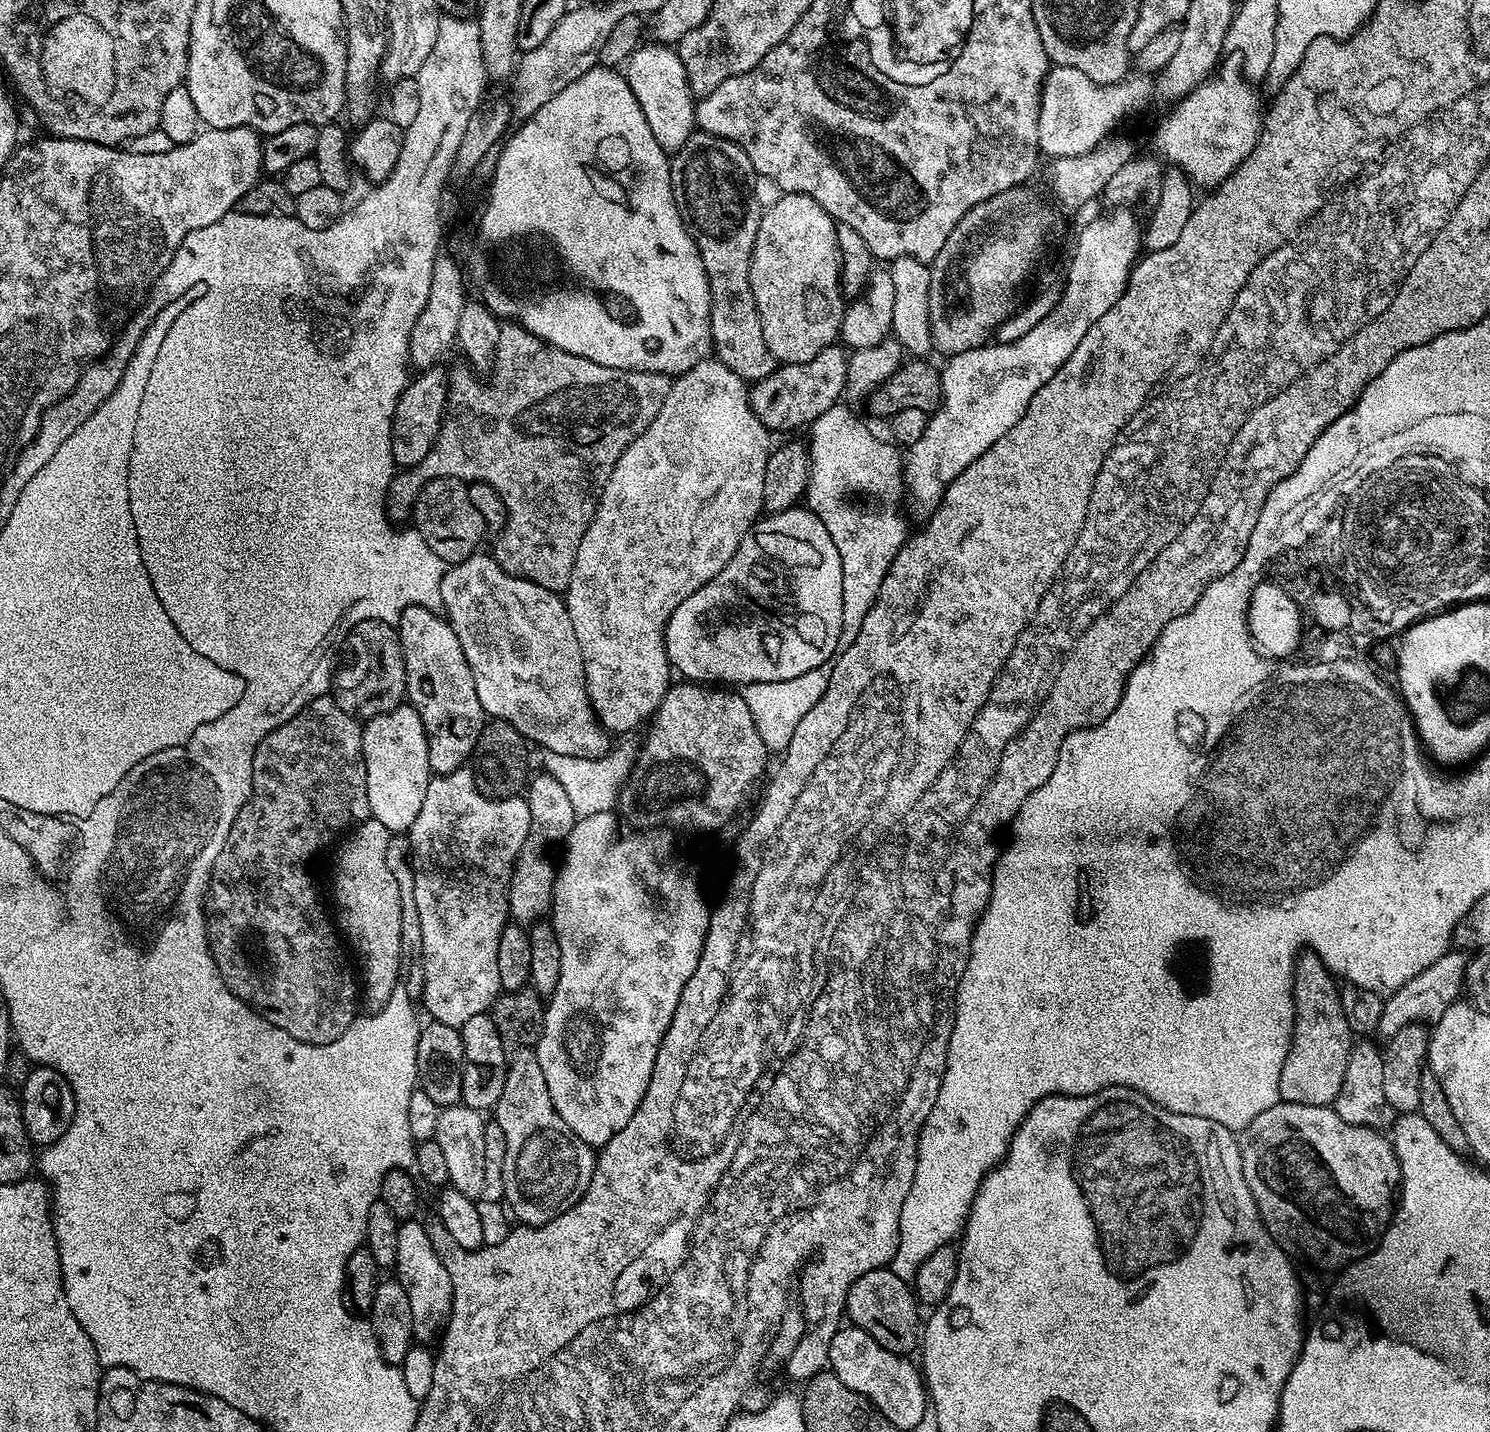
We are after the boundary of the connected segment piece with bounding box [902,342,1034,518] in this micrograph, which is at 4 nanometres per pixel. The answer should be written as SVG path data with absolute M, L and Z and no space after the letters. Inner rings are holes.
M994 342L985 344L983 348L960 352L947 363L940 372L942 399L931 413L921 440L907 449L902 460L902 484L905 489L908 487L912 508L921 518L931 516L940 507L946 485L954 482L970 462L997 444L1020 421L1030 398L1034 398L1034 376L1018 376L1018 368L1006 368L1006 352L994 352Z

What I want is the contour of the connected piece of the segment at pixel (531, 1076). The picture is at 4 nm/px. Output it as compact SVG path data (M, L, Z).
M520 1050L511 1057L494 1122L506 1134L504 1200L520 1219L517 1221L524 1226L539 1226L569 1212L590 1186L597 1153L591 1144L584 1144L573 1134L554 1110L535 1051Z

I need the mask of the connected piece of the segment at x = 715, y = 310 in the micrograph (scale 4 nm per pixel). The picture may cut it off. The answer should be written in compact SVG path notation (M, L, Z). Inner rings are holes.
M697 130L688 139L686 146L671 153L668 169L670 186L674 190L674 202L690 238L698 246L698 254L702 258L702 266L706 270L710 286L710 326L715 359L746 382L766 378L776 371L778 362L774 354L770 354L770 346L766 346L758 306L754 302L750 286L750 262L762 215L760 200L756 197L757 181L754 179L750 158L746 158L744 151L734 142Z

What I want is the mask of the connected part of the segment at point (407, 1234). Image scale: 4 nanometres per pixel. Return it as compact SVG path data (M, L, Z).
M413 1218L403 1221L400 1225L394 1276L410 1298L415 1339L428 1342L424 1340L435 1341L448 1327L448 1319L452 1313L452 1283L450 1274L446 1274L446 1266L442 1266L442 1262L438 1262L438 1254L434 1254L434 1246L428 1237L427 1227L418 1221L419 1219Z

